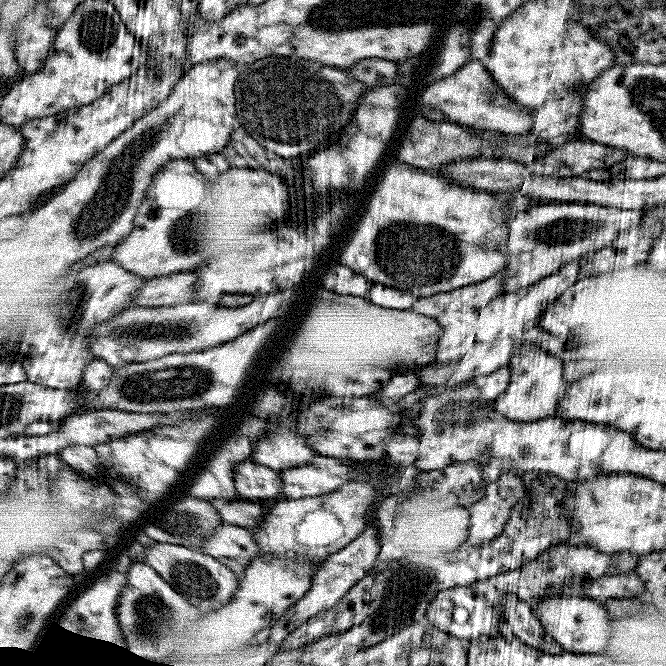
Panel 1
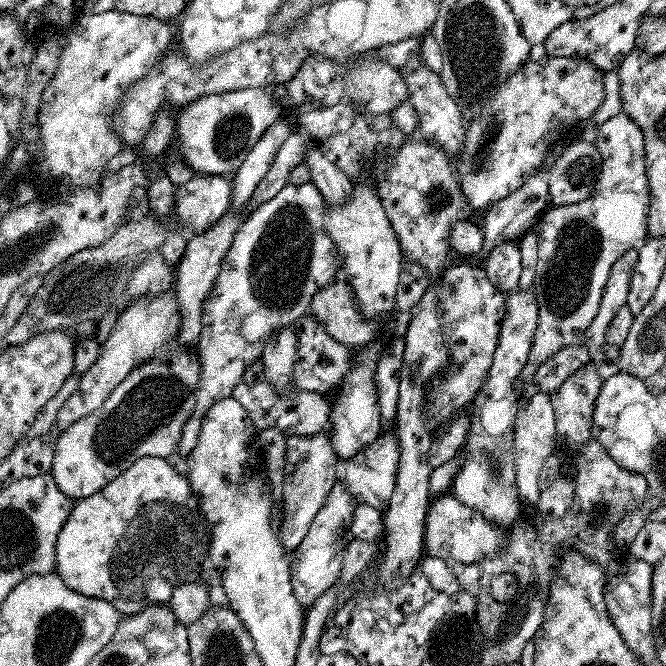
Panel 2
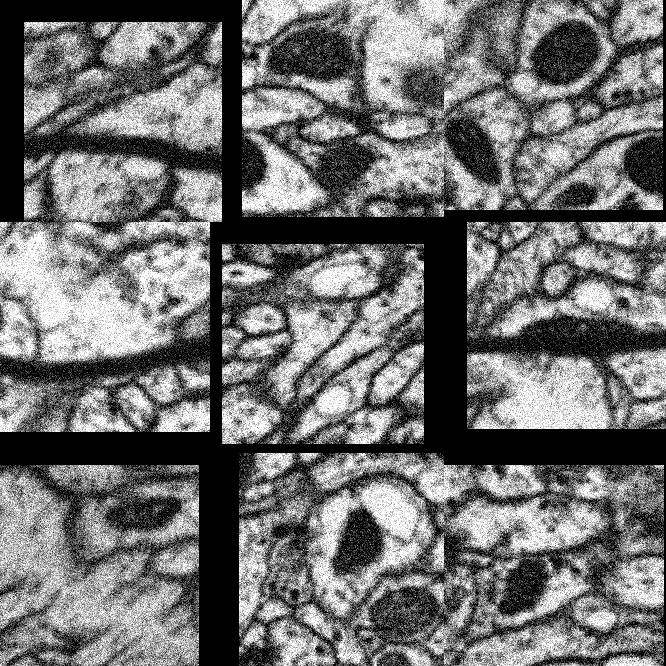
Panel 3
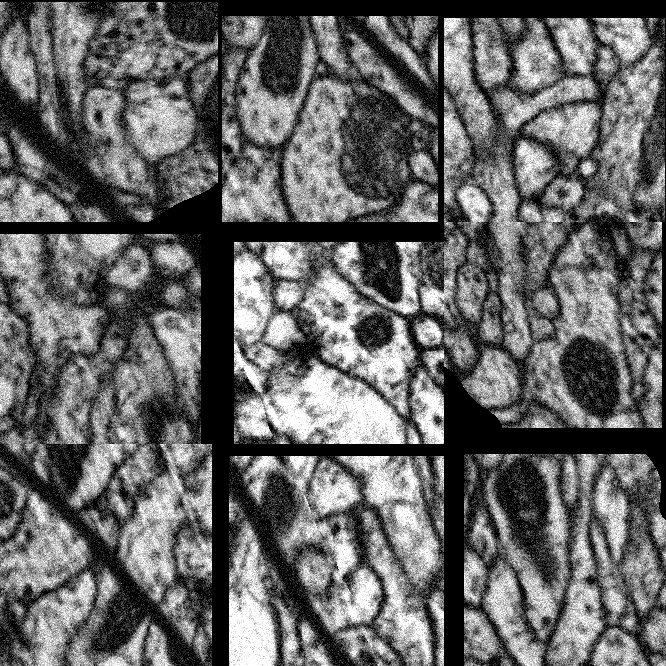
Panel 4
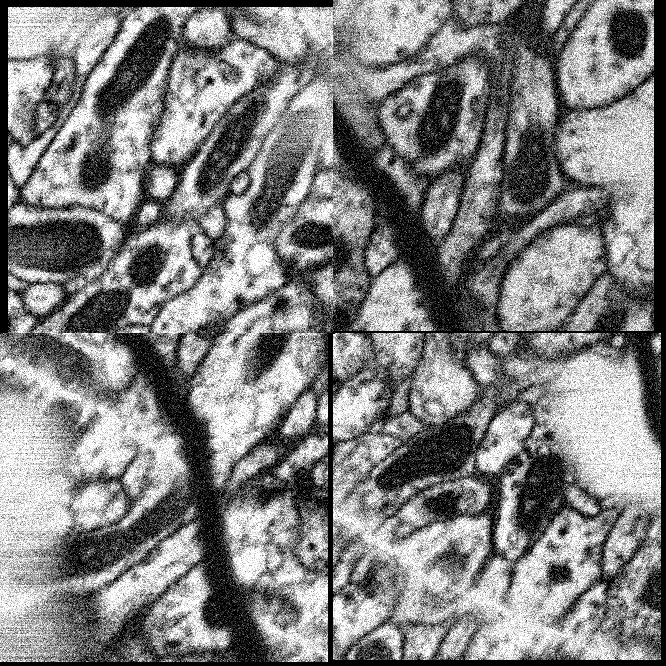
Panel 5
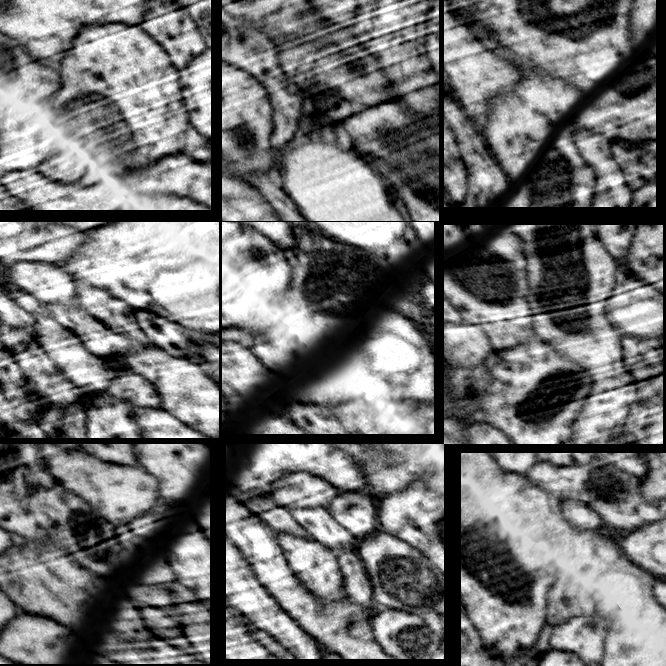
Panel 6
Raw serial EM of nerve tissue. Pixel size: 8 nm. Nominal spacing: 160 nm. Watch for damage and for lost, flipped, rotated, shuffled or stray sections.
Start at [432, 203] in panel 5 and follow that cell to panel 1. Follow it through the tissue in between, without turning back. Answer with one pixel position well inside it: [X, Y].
[504, 176]

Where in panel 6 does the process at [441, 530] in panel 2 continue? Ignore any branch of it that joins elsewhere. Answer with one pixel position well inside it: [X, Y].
[111, 429]

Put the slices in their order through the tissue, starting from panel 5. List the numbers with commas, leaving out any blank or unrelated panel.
5, 1, 3, 6, 4, 2

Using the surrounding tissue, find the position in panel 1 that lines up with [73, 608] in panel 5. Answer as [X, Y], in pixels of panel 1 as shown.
[69, 171]

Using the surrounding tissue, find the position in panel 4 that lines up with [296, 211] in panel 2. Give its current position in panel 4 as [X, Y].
[277, 469]

